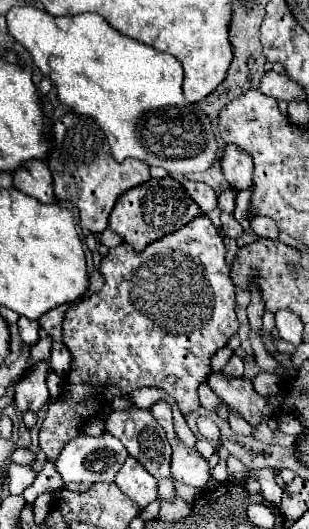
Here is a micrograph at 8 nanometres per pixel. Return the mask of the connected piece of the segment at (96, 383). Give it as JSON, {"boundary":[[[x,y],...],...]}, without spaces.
{"boundary":[[[199,215],[177,233],[151,241],[143,251],[121,243],[103,257],[99,269],[105,277],[103,289],[65,311],[63,343],[71,353],[71,369],[65,375],[63,393],[57,397],[57,403],[49,405],[39,429],[39,445],[51,461],[57,459],[67,441],[85,433],[85,423],[105,403],[121,395],[131,395],[139,387],[159,387],[175,397],[183,415],[193,413],[201,407],[197,387],[211,375],[211,357],[227,345],[239,327],[235,317],[235,285],[231,281],[231,267],[225,261],[225,243],[207,215]]]}

